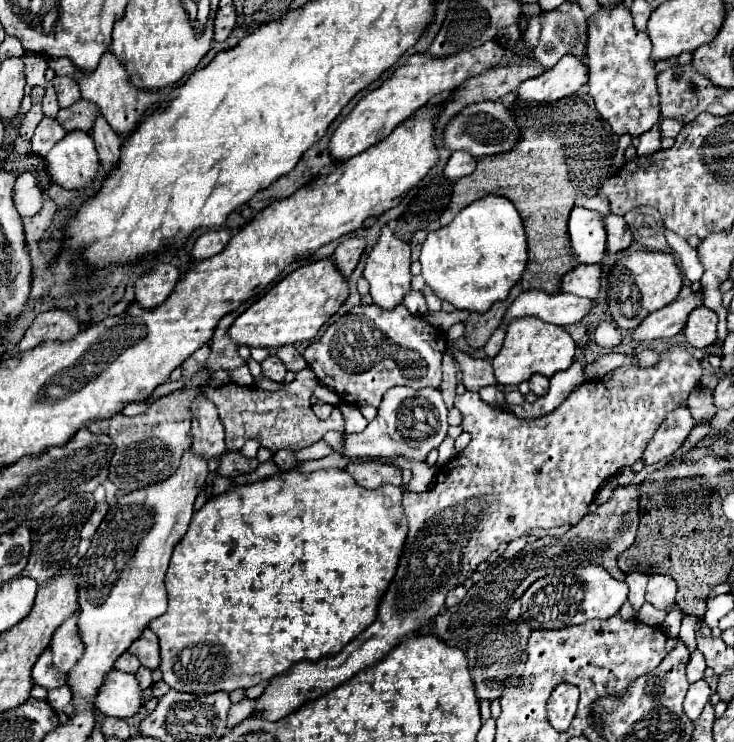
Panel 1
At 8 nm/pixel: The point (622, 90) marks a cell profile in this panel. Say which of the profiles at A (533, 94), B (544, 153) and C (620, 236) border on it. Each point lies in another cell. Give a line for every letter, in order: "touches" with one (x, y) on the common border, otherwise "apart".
A: touches (587, 73)
B: touches (599, 113)
C: apart

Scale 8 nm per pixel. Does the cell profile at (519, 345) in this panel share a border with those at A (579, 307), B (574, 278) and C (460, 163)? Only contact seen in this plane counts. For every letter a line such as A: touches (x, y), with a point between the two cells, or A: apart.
A: touches (539, 319)
B: apart
C: apart

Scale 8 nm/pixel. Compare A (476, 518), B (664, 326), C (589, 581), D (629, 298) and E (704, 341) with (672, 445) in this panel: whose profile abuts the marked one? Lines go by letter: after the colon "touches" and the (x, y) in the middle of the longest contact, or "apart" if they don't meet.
A: touches (659, 426)
B: apart
C: apart
D: apart
E: apart

